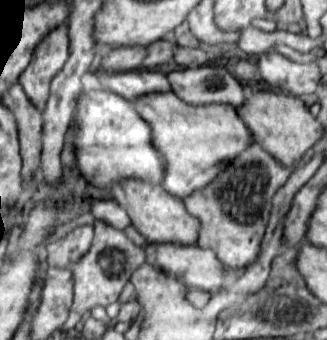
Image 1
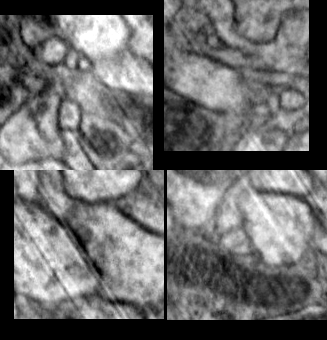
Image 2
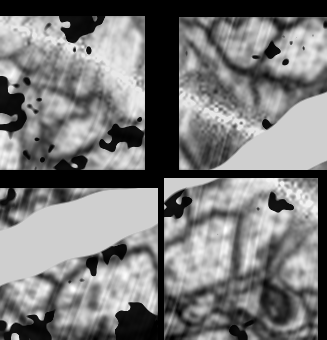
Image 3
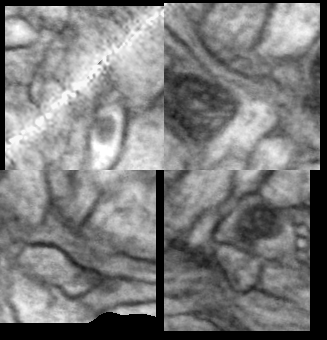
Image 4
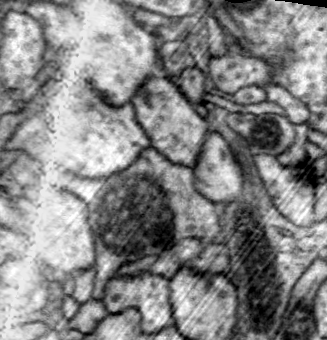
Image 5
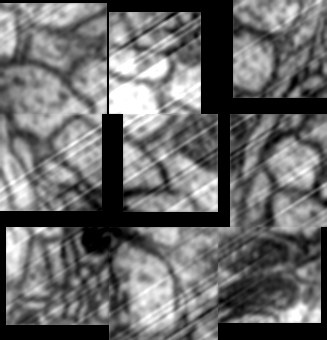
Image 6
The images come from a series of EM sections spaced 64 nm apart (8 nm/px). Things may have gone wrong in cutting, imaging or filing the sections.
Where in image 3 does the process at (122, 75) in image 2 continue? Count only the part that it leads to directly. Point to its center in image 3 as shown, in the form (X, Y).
(262, 227)

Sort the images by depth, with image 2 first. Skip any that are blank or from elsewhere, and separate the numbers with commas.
2, 5, 3, 6, 4, 1

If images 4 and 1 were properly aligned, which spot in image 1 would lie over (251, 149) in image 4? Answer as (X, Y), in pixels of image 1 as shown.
(200, 242)

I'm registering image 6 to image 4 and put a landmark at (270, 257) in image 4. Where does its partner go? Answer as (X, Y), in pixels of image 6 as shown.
(65, 245)

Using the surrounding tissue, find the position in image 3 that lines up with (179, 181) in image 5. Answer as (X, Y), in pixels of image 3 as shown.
(225, 203)

